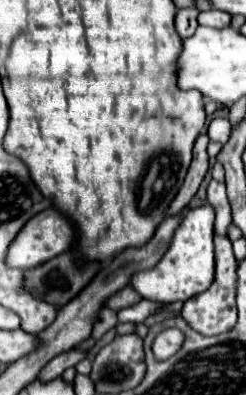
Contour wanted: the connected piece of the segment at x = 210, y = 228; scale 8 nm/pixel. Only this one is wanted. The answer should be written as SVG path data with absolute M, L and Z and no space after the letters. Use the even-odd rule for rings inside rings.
M210 205L188 209L182 217L182 223L174 231L168 251L162 259L146 271L138 271L132 275L132 289L140 293L142 299L156 301L156 303L174 303L174 301L188 301L190 297L206 291L214 281L214 209Z

